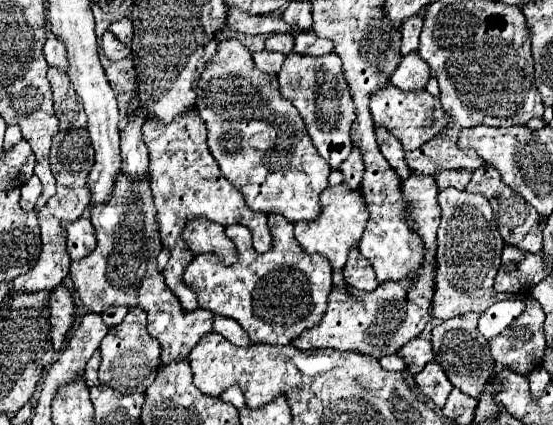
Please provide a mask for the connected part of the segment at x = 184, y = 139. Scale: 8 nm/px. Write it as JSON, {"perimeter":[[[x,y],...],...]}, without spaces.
{"perimeter":[[[197,108],[187,110],[185,114],[177,116],[169,124],[163,124],[155,116],[147,116],[143,124],[143,140],[149,148],[149,158],[151,158],[149,182],[157,208],[161,242],[171,250],[171,258],[163,270],[163,276],[171,292],[179,298],[181,308],[185,312],[195,312],[197,292],[191,286],[183,284],[183,272],[193,260],[193,252],[189,250],[183,238],[183,230],[187,222],[193,218],[205,218],[209,222],[223,224],[223,226],[243,224],[253,234],[253,248],[257,252],[269,252],[273,248],[273,236],[267,226],[267,214],[249,210],[243,194],[223,176],[221,168],[217,166],[207,146],[207,128],[205,122],[199,118]]]}

